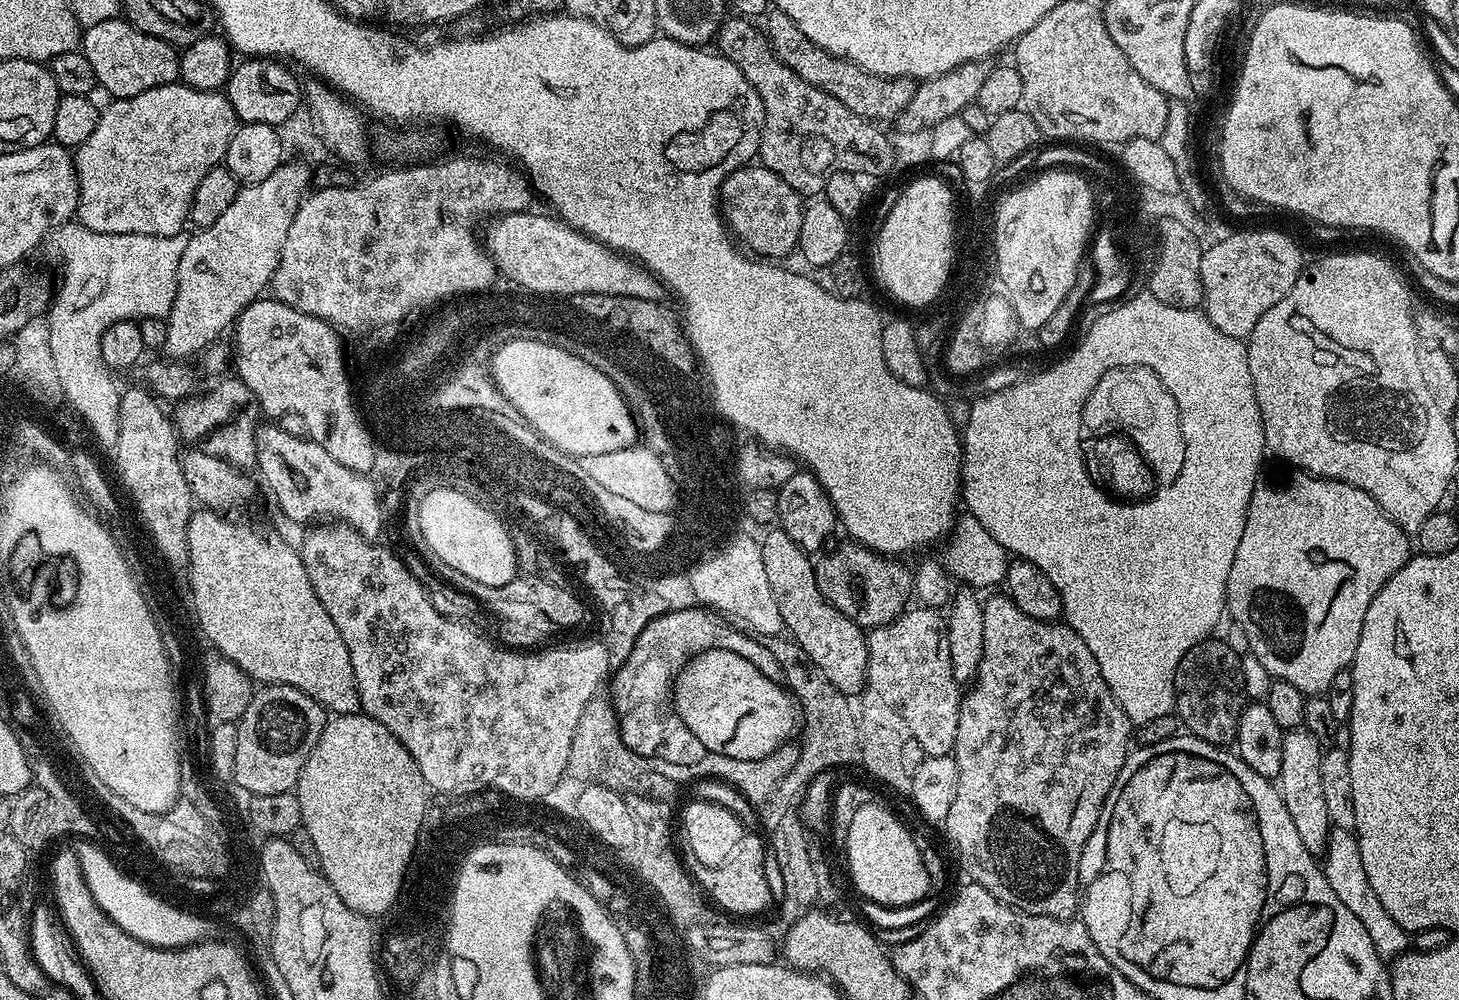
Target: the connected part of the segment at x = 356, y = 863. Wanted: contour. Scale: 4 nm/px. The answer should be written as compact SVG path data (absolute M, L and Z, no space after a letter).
M363 714L333 715L325 723L318 742L314 742L314 750L310 750L310 758L306 758L306 766L302 766L302 774L298 778L294 791L300 807L301 825L314 841L319 871L328 872L328 875L332 877L332 883L339 888L341 896L344 896L353 908L364 912L378 912L382 908L387 908L392 896L395 896L401 868L404 868L405 860L412 849L413 836L416 835L416 828L420 822L421 805L424 805L420 774L416 771L414 758L410 758L410 750L406 750L406 746L402 746L402 742L398 742L398 738L394 738L394 734L390 734L390 730L386 730L386 726L382 726L374 718Z

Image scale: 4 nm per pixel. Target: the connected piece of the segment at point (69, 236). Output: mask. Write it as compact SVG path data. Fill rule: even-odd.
M79 222L61 224L48 233L42 253L48 260L60 260L64 280L53 293L48 311L52 313L54 330L62 330L62 348L76 348L80 364L94 358L94 350L101 350L101 335L119 320L142 321L146 318L163 320L174 306L178 286L178 262L186 250L188 236L147 236L146 234L98 234Z

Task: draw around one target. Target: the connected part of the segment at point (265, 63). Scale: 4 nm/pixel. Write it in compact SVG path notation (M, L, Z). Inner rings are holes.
M244 58L241 61L233 67L226 85L226 95L230 106L234 106L237 121L277 126L302 108L302 84L296 81L291 67L276 58Z

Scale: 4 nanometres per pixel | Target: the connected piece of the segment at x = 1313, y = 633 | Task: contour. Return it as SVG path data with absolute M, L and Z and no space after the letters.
M1299 470L1284 471L1288 472L1272 472L1269 476L1267 473L1256 481L1246 514L1246 526L1242 530L1242 542L1238 542L1234 566L1230 566L1230 578L1226 582L1226 612L1229 617L1232 615L1236 619L1236 624L1248 643L1247 651L1258 662L1262 662L1271 677L1290 682L1290 686L1298 686L1298 690L1305 694L1324 694L1339 672L1351 669L1352 659L1358 650L1358 638L1362 634L1362 622L1366 622L1366 610L1370 610L1374 594L1378 594L1378 590L1382 590L1382 586L1386 586L1386 582L1390 582L1390 578L1398 574L1398 570L1402 570L1402 566L1410 559L1410 536L1380 509L1378 502L1374 502L1370 494L1341 480L1326 480L1322 476L1313 476Z

